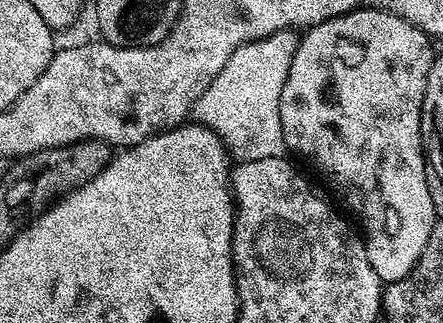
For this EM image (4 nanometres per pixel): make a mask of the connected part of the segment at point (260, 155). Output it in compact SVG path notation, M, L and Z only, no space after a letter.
M290 36L257 38L255 42L246 42L236 48L236 52L228 56L228 64L224 64L226 88L230 84L240 86L240 94L248 96L246 100L236 100L236 124L232 122L230 126L226 126L226 139L222 142L231 159L238 162L280 158L287 153L288 147L280 124L280 92L284 88L284 80L288 80L292 56L299 39L286 37Z

